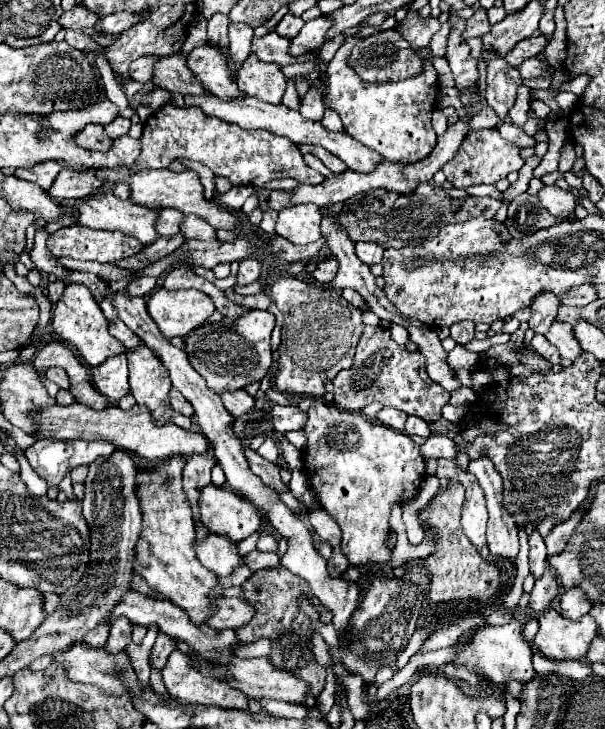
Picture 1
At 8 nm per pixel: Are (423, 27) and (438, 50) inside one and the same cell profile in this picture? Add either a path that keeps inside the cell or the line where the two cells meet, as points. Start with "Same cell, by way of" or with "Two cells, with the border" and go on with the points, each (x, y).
Two cells, with the border (429, 47), (432, 37), (440, 30), (442, 24)

